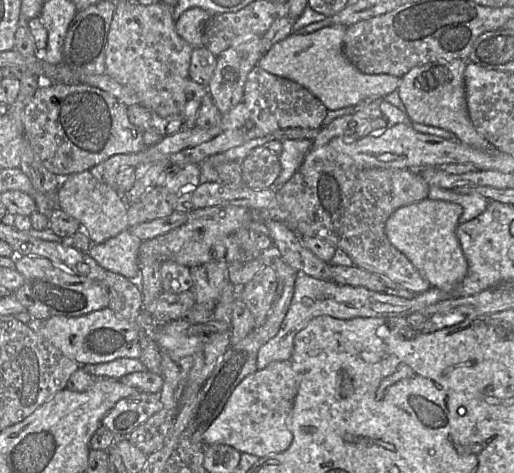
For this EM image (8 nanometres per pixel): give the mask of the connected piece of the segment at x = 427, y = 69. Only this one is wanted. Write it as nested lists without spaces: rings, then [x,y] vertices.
[[[454,59],[417,66],[400,78],[398,92],[412,122],[450,131],[456,139],[474,148],[492,146],[475,130],[467,109],[464,71],[467,61]]]

